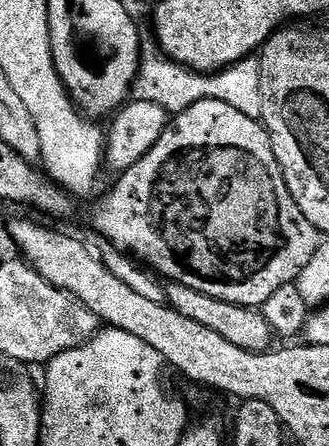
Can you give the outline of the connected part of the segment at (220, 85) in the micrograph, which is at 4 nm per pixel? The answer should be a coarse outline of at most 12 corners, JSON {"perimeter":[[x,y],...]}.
{"perimeter":[[146,44],[133,97],[167,115],[200,100],[261,119],[257,57],[213,74]]}

